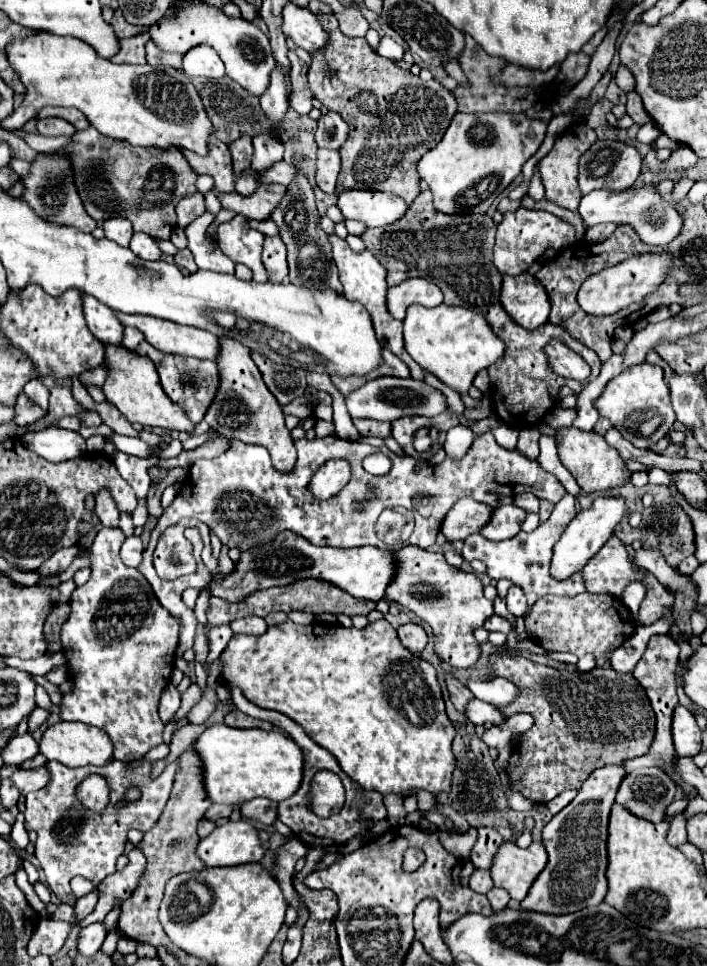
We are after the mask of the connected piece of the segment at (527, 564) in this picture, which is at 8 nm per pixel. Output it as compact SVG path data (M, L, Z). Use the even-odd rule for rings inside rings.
M565 495L553 509L551 517L545 521L545 525L539 525L535 531L531 533L517 533L515 537L507 539L507 541L489 541L485 539L481 533L475 533L475 535L469 535L465 539L465 545L463 545L463 559L465 561L473 561L473 559L479 559L487 565L487 575L491 579L509 579L511 583L517 583L523 593L525 593L528 601L528 609L525 613L527 615L530 612L531 605L543 597L543 595L563 595L563 597L575 597L579 593L585 591L583 587L583 577L581 573L573 575L571 579L567 581L555 581L551 579L549 575L549 565L551 565L551 555L553 555L553 545L559 541L561 533L565 531L565 527L571 523L571 519L577 515L575 511L575 497L573 495Z

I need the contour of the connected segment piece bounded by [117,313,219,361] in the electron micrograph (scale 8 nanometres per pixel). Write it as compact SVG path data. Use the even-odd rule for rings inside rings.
M117 313L117 317L125 327L139 329L145 335L145 339L163 353L179 353L211 361L219 357L219 337L215 337L209 331L177 325L165 319L151 319L149 315Z

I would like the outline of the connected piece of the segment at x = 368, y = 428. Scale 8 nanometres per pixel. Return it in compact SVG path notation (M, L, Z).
M353 419L357 431L361 435L369 435L369 437L381 437L387 439L391 437L391 423L383 423L383 421L373 421L373 419Z

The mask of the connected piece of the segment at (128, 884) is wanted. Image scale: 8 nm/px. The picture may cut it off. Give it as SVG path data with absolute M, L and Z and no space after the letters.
M131 849L131 851L127 853L127 857L129 857L129 863L125 865L125 869L115 871L113 875L109 875L109 877L101 883L101 887L99 887L99 891L101 891L99 903L97 903L97 907L95 907L93 913L90 913L82 921L77 922L81 928L95 923L95 921L103 921L105 915L107 915L117 903L121 905L123 901L129 899L129 895L133 895L135 885L139 883L141 873L145 871L145 855L143 855L141 851L137 851L137 849Z

